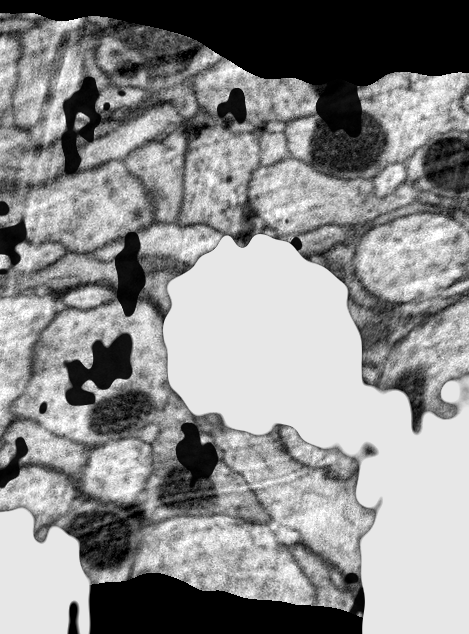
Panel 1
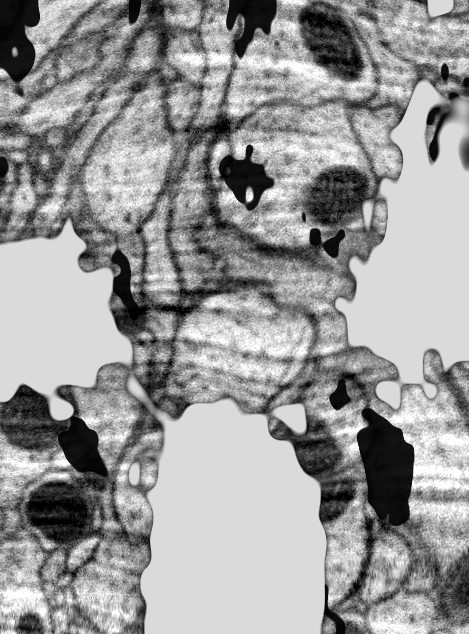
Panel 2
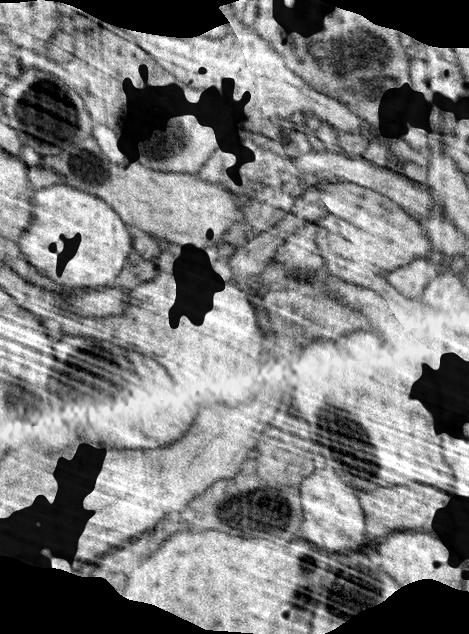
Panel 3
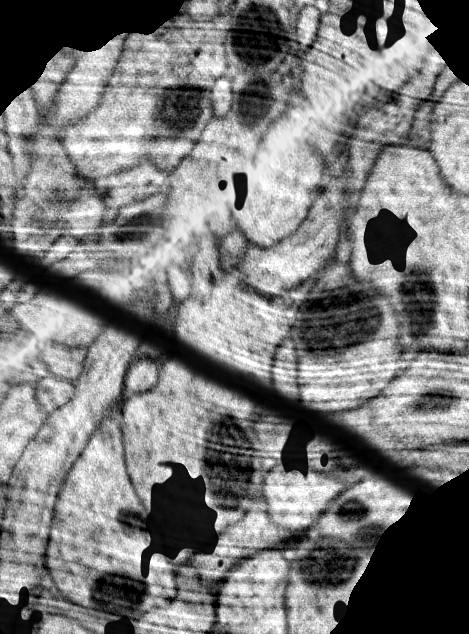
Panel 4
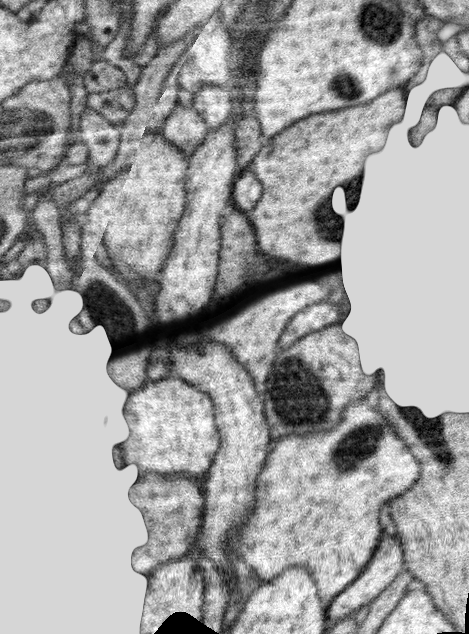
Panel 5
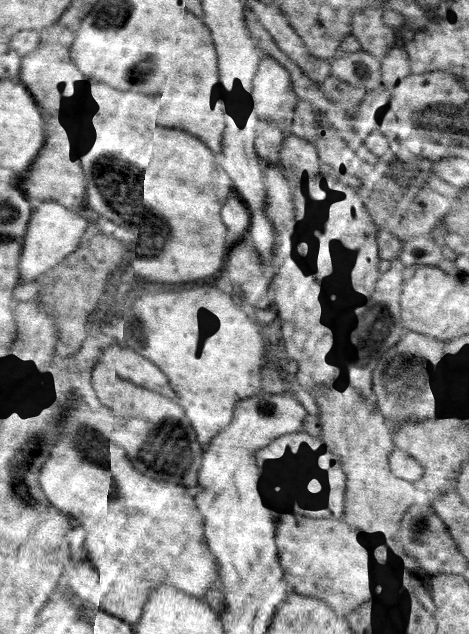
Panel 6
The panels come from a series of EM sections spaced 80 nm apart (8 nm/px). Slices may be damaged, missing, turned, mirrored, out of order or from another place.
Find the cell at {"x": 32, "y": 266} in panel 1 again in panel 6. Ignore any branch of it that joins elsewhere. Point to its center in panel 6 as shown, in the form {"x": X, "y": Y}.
{"x": 298, "y": 156}

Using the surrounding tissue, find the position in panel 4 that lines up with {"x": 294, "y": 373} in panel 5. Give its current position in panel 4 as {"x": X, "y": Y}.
{"x": 317, "y": 339}

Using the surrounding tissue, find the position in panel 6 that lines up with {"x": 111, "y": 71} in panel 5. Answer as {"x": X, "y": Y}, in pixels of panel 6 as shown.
{"x": 352, "y": 63}

